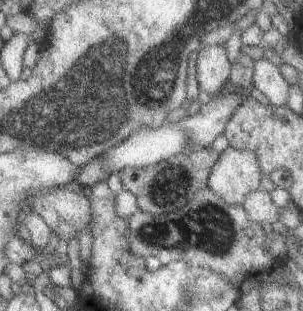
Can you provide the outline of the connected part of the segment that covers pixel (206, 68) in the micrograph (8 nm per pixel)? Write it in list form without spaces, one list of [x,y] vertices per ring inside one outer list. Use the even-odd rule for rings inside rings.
[[[212,45],[203,46],[197,54],[196,61],[196,75],[201,91],[207,92],[211,96],[224,91],[223,84],[230,79],[230,66],[227,59],[227,52],[225,46]]]

